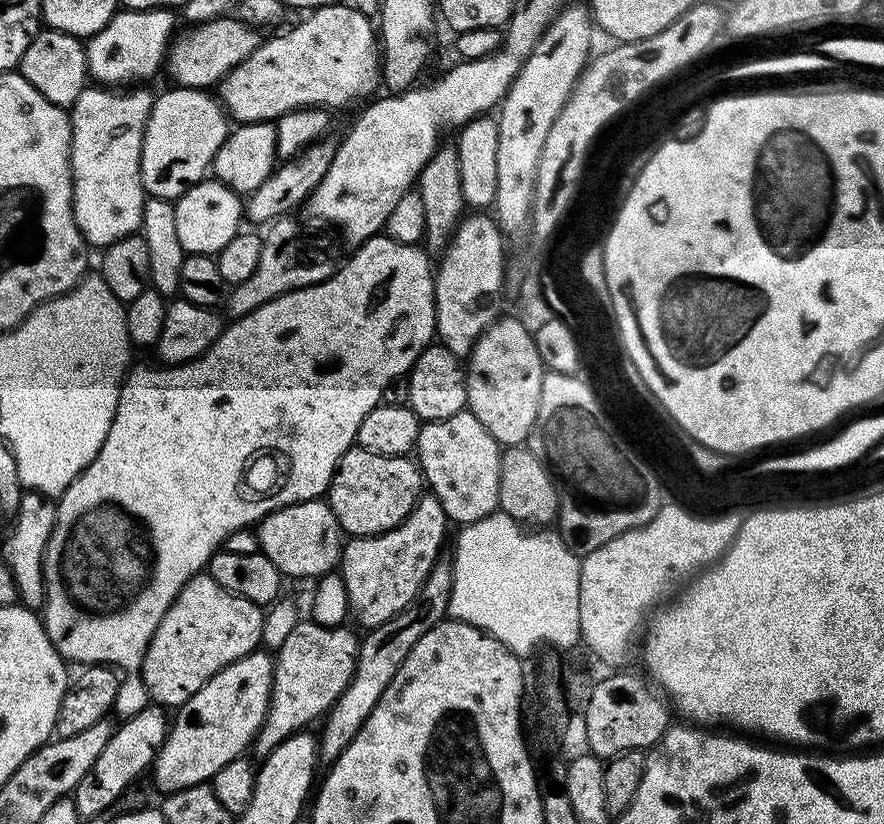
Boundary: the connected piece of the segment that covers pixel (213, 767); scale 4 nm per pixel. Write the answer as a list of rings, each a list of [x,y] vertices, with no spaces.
[[[257,650],[230,662],[230,666],[223,668],[214,678],[198,690],[186,703],[179,705],[180,712],[171,721],[168,737],[164,740],[160,753],[156,756],[156,763],[150,769],[150,776],[156,779],[156,784],[161,788],[161,793],[177,792],[195,784],[207,784],[213,776],[226,766],[226,762],[236,760],[245,755],[249,750],[248,743],[257,739],[260,727],[268,713],[268,699],[272,696],[272,669],[274,660],[264,650]]]

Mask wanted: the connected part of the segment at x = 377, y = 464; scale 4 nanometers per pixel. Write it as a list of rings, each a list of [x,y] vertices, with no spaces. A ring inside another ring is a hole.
[[[353,446],[342,454],[326,499],[334,510],[334,518],[338,518],[341,533],[352,538],[377,536],[402,523],[410,510],[414,510],[425,488],[420,465],[411,455],[370,454],[370,450]]]

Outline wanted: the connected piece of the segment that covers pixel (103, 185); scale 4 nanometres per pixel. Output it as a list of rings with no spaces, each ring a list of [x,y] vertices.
[[[86,86],[82,94],[72,104],[70,109],[70,119],[72,121],[72,209],[74,210],[74,222],[78,230],[84,235],[84,243],[93,249],[103,250],[115,240],[122,239],[123,236],[131,236],[140,232],[140,223],[144,213],[144,201],[146,193],[142,186],[142,170],[140,169],[140,159],[142,158],[142,138],[146,130],[148,115],[152,109],[153,93],[148,93],[144,86],[136,86],[131,90],[109,90],[104,86]]]

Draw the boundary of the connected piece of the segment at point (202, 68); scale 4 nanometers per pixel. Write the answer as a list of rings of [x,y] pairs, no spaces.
[[[225,14],[216,20],[208,20],[205,24],[198,24],[189,27],[187,30],[189,32],[182,33],[183,31],[181,31],[175,37],[166,57],[166,68],[172,71],[172,76],[176,79],[173,81],[181,88],[203,88],[208,90],[219,85],[230,70],[238,67],[262,43],[261,33],[257,29],[253,28],[251,24],[243,24],[232,14]]]

